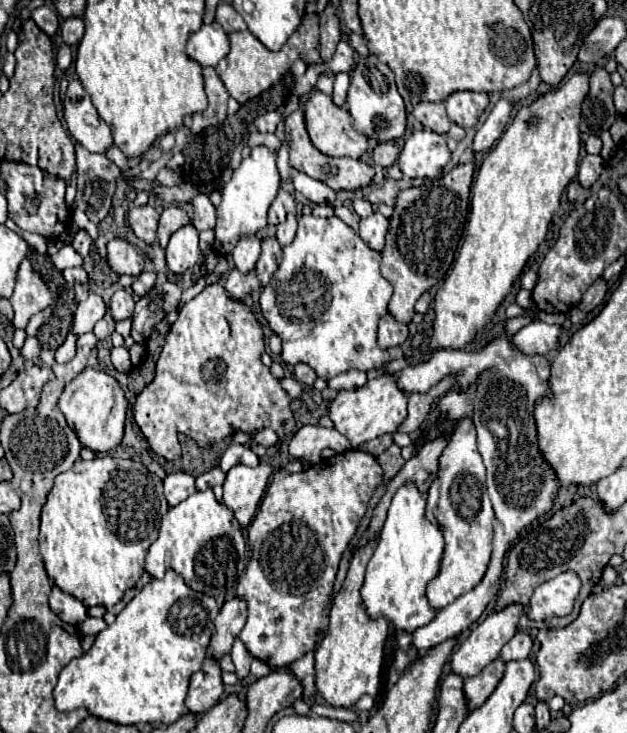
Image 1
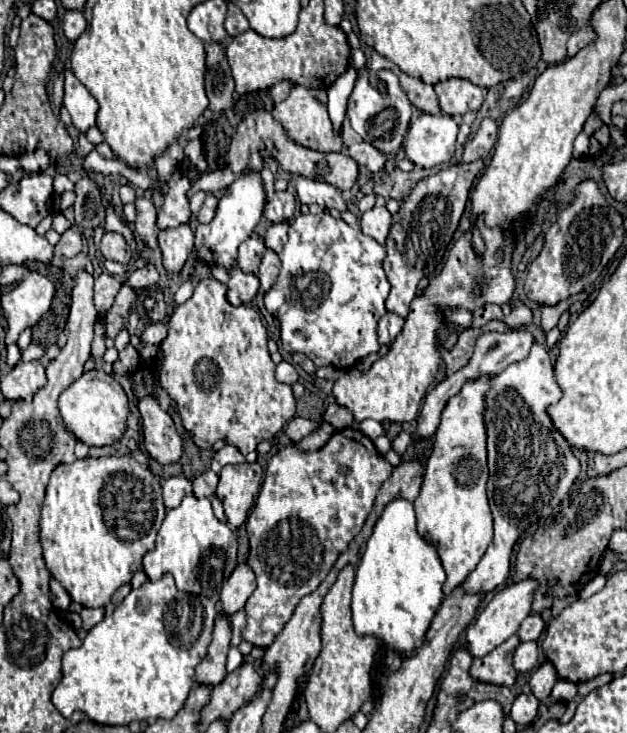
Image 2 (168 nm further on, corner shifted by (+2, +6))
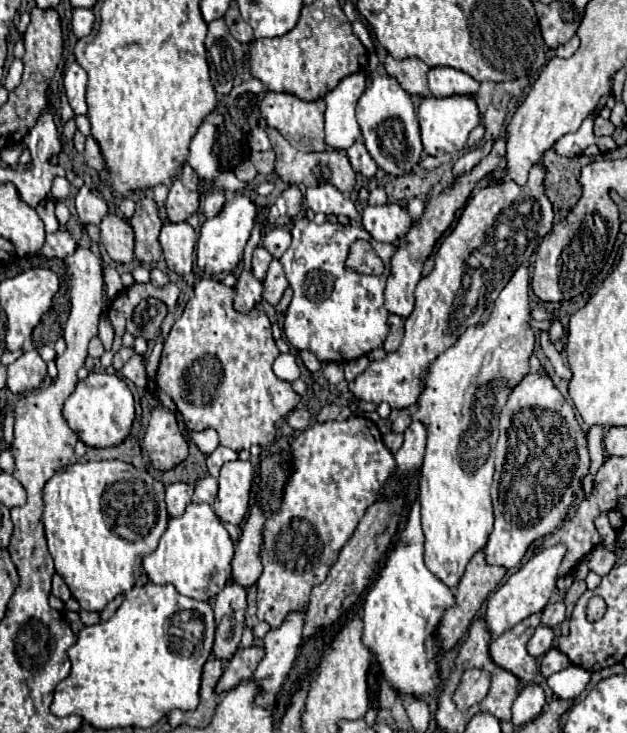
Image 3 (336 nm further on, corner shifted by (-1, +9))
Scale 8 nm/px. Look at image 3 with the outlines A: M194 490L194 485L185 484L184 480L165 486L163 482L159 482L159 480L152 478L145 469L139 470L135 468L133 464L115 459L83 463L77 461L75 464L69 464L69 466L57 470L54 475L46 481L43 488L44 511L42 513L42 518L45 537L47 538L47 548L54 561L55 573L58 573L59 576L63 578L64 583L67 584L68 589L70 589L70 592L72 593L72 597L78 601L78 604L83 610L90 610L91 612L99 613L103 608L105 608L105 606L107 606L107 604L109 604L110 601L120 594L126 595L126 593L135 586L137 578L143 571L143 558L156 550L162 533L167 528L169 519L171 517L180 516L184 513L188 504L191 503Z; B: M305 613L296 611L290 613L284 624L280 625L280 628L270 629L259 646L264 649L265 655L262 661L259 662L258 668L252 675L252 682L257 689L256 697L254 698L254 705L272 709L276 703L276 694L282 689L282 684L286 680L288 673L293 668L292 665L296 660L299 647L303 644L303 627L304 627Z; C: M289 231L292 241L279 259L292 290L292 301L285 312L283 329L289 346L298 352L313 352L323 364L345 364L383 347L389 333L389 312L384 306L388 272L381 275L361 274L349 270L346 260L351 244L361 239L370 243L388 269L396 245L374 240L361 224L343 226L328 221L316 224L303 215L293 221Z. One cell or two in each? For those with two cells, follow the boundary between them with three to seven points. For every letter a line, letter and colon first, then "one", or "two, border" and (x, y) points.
A: two, border (166, 486), (164, 488), (164, 503), (167, 514), (170, 517)
B: one
C: one

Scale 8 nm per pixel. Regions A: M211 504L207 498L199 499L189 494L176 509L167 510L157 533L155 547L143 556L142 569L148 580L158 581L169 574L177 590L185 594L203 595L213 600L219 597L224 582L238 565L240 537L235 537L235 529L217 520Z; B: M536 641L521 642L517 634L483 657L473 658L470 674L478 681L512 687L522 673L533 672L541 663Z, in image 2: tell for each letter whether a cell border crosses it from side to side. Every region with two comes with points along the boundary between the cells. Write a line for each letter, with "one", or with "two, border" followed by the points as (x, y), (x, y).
A: one
B: two, border (522, 642), (516, 647), (512, 657), (514, 669), (519, 674)

